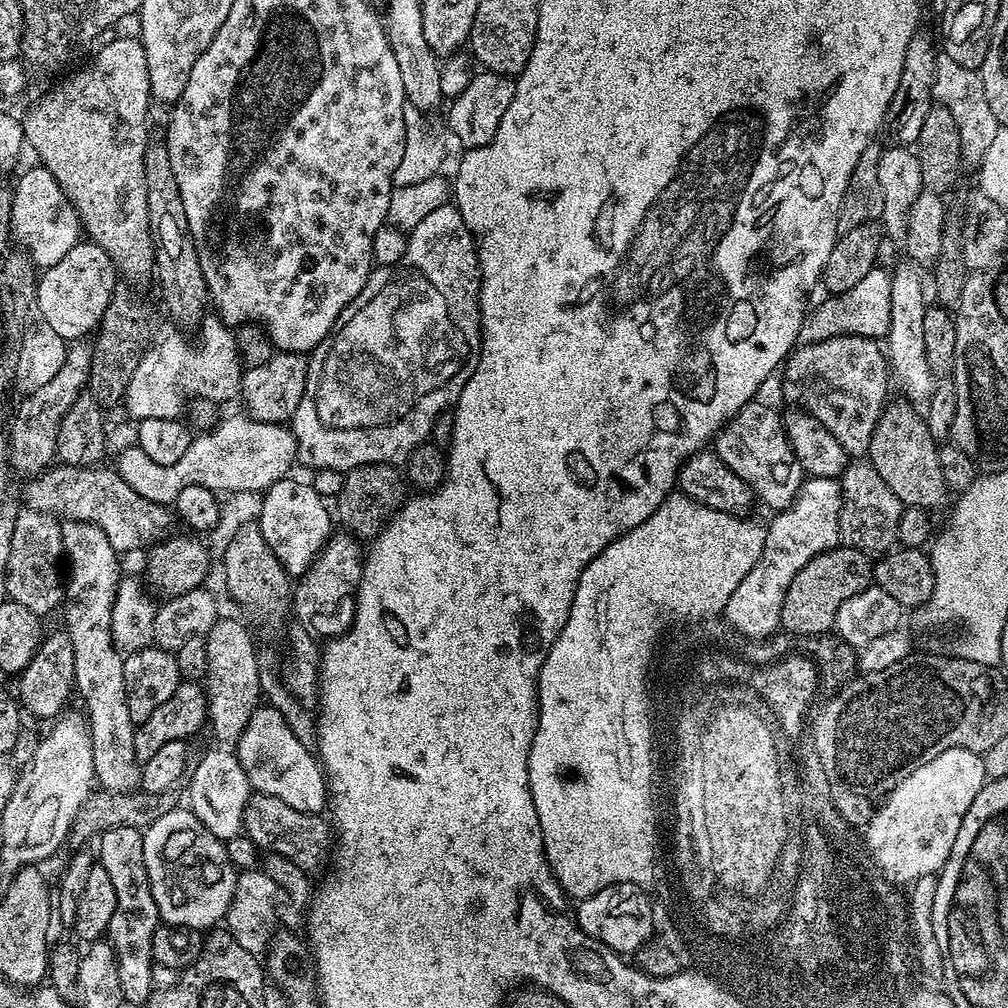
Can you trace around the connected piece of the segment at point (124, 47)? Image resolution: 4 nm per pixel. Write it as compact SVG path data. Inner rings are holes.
M120 36L109 44L103 44L95 49L96 57L94 52L91 59L80 66L85 68L77 67L68 74L73 76L65 75L65 80L54 85L45 100L38 101L22 116L24 138L27 147L36 151L40 159L37 161L54 174L58 186L62 186L66 198L76 207L76 215L80 217L87 239L106 250L112 265L125 281L137 282L148 275L151 277L156 266L157 245L150 231L146 170L143 169L143 159L150 143L150 74L147 73L146 50L139 39Z

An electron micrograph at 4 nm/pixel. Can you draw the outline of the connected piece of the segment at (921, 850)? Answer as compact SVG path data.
M965 748L946 750L936 764L928 764L928 768L914 773L872 823L872 852L880 856L880 865L888 868L888 876L914 882L923 876L936 876L946 858L950 858L958 826L962 826L970 802L974 802L985 783L983 755Z

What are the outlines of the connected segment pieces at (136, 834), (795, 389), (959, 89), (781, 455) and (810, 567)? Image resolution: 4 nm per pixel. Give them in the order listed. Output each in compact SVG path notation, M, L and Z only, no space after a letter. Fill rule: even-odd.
M118 826L106 830L98 837L98 843L100 843L98 864L99 867L106 870L106 874L110 874L110 882L114 885L116 909L112 919L113 924L126 924L129 926L144 924L146 931L153 936L157 928L161 927L162 921L146 874L144 855L142 854L143 841L144 833L138 828Z
M858 335L834 336L834 337L826 338L825 340L822 340L822 341L815 341L813 344L801 344L801 345L799 345L799 347L797 347L795 349L795 351L793 351L791 353L791 355L789 355L786 363L783 365L783 368L782 368L782 373L784 372L784 396L786 399L789 400L790 403L792 403L792 406L795 406L797 409L799 409L799 411L802 411L802 412L808 412L809 410L816 410L816 408L814 408L814 406L818 406L818 404L816 404L816 402L818 402L818 400L820 400L820 398L824 398L824 400L826 400L826 398L828 398L828 400L832 400L832 396L836 396L836 394L838 394L838 396L840 396L840 394L842 394L842 396L846 396L846 394L852 394L852 396L854 396L854 394L856 394L856 392L860 392L860 390L864 390L864 408L862 408L862 410L858 410L858 412L860 412L860 416L834 416L834 418L832 418L832 416L818 417L818 418L822 418L822 424L824 426L826 426L826 430L830 430L830 434L834 434L834 438L838 438L838 446L842 446L843 448L844 448L844 432L848 432L848 436L856 436L856 432L860 432L860 436L864 436L864 445L866 445L867 448L870 446L870 438L874 438L874 430L878 426L878 422L880 421L880 416L882 413L884 413L884 409L886 407L886 399L884 400L884 398L888 394L888 380L890 382L890 365L889 365L889 359L886 355L885 349L883 347L881 347L880 349L878 349L878 354L874 354L874 368L870 368L870 374L868 374L868 380L866 380L866 374L864 374L864 372L866 372L866 370L864 370L864 366L862 366L862 370L860 370L860 364L862 364L862 362L860 362L860 360L854 360L854 356L856 356L856 354L852 354L852 352L856 352L856 350L854 350L854 348L856 348L856 346L858 346L858 348L860 348L860 342L858 342ZM822 366L824 366L824 372L830 372L830 374L828 374L828 378L832 378L832 374L834 374L834 372L836 372L836 376L834 376L834 378L842 378L842 380L838 380L838 382L832 382L832 388L828 388L828 392L824 392L824 388L822 388L822 386L820 386L820 384L822 384L822 382L820 382L820 378L822 378Z
M943 52L937 53L932 98L935 103L949 110L954 122L957 123L961 163L967 167L977 167L990 150L999 128L997 118L994 117L994 112L986 99L985 86L982 84L979 71L959 65L954 58Z
M760 403L748 404L724 425L715 437L714 451L742 482L751 486L759 503L761 500L771 510L783 510L797 503L796 495L806 481L806 473L790 446L781 413Z
M837 546L818 553L814 559L806 562L806 566L802 566L802 570L798 570L798 574L794 574L794 582L790 582L786 590L780 615L781 629L788 634L793 632L796 638L831 633L836 626L838 606L873 583L873 567L869 553L859 548Z

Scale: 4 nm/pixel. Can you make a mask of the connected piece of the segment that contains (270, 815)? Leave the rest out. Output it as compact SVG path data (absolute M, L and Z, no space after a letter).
M253 794L252 797L248 799L248 805L244 811L244 827L242 832L245 837L248 835L249 838L260 847L260 850L263 850L264 852L273 852L274 854L282 854L282 858L290 858L290 862L294 862L294 866L298 866L302 871L309 874L315 873L315 868L322 867L324 863L324 867L329 863L329 821L320 814L309 814L302 810L294 810L294 806L286 806L286 802L282 802L282 798Z

